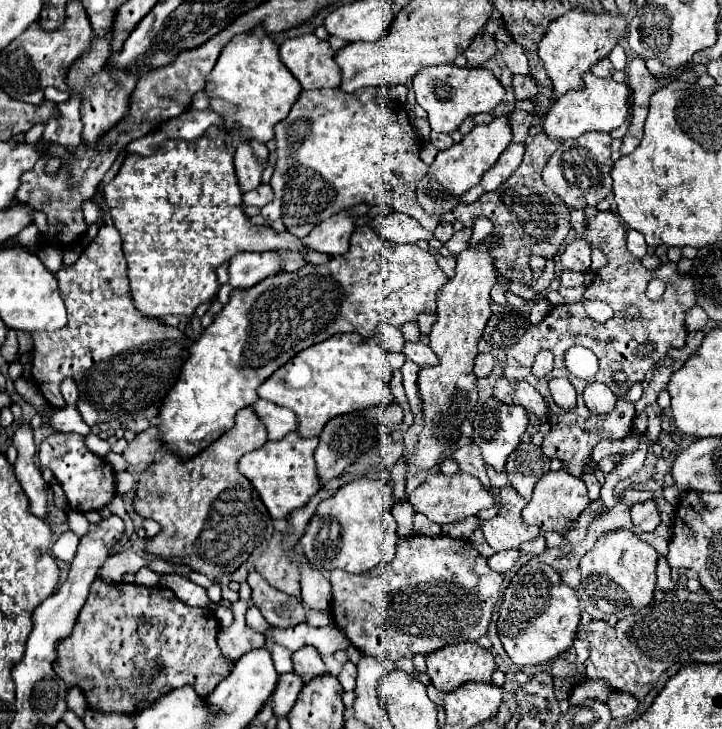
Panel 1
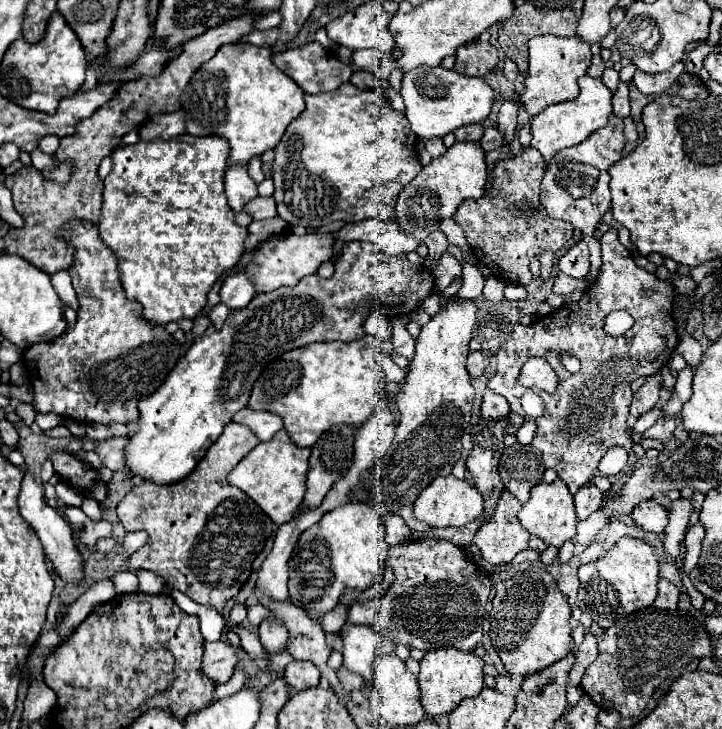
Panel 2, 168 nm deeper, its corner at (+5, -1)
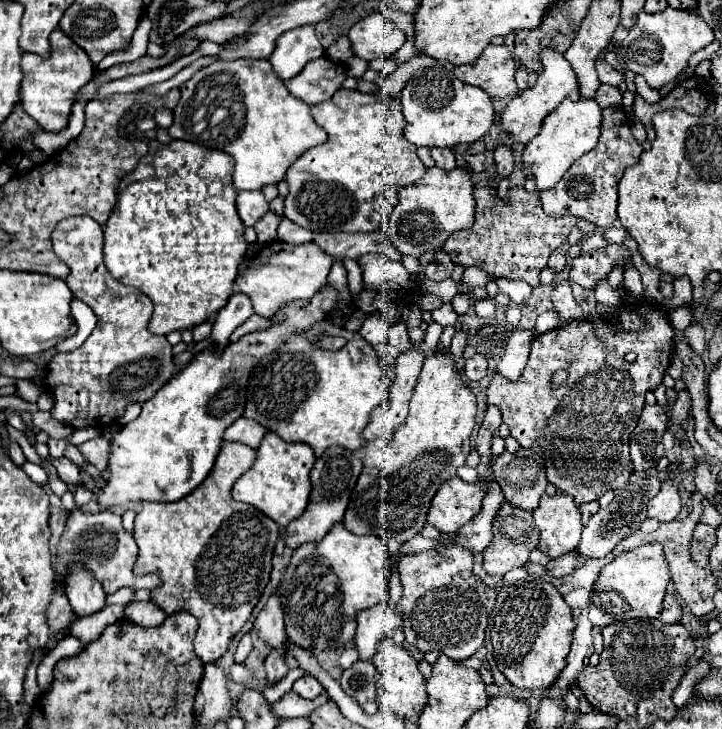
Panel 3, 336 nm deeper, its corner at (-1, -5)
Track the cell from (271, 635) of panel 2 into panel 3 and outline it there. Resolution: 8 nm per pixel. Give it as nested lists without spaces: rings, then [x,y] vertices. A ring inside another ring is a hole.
[[[269,650],[267,658],[265,658],[265,670],[267,670],[267,682],[281,680],[289,672],[289,666],[285,662],[285,654],[281,654],[277,650]]]

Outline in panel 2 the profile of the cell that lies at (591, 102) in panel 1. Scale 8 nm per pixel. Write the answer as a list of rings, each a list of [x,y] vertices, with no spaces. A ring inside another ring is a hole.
[[[587,74],[579,80],[579,90],[581,92],[575,100],[551,104],[551,108],[547,106],[541,114],[537,114],[531,120],[531,136],[533,136],[531,146],[541,152],[545,164],[549,164],[551,158],[559,150],[581,144],[591,132],[595,132],[607,124],[607,118],[611,114],[611,98],[613,98],[611,90],[601,80],[591,78]]]

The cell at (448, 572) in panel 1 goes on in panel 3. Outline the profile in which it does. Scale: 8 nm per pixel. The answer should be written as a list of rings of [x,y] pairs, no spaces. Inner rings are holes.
[[[447,544],[445,548],[405,554],[397,568],[403,584],[397,610],[403,620],[407,644],[421,652],[437,650],[457,662],[473,656],[483,646],[487,620],[497,596],[493,588],[473,574],[473,554],[459,544]]]

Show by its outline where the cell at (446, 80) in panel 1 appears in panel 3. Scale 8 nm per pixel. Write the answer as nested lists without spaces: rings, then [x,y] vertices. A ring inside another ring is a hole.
[[[443,66],[417,70],[401,92],[401,106],[407,120],[405,138],[409,138],[409,142],[415,146],[453,148],[463,142],[475,142],[489,132],[495,120],[495,110],[489,94],[477,86],[463,84]]]

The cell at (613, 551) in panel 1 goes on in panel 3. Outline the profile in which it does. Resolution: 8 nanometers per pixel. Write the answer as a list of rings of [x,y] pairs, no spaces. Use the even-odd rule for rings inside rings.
[[[659,542],[643,544],[635,550],[623,552],[599,572],[595,582],[597,590],[593,590],[589,598],[589,620],[595,626],[605,628],[609,624],[631,618],[659,618],[661,602],[669,582],[669,568]]]

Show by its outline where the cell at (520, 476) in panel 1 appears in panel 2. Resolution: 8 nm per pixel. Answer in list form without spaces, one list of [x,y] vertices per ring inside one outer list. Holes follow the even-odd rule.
[[[513,444],[507,446],[499,460],[499,476],[505,488],[525,504],[529,500],[529,490],[543,480],[543,458],[535,446]]]

